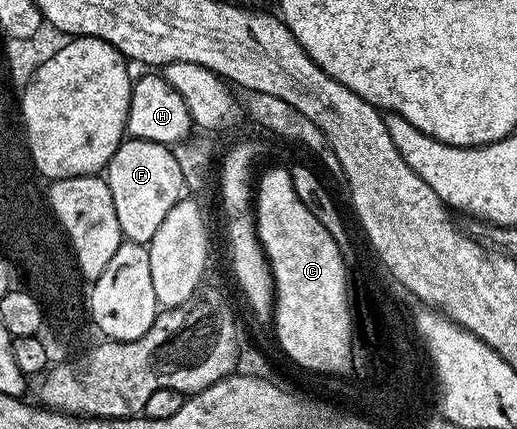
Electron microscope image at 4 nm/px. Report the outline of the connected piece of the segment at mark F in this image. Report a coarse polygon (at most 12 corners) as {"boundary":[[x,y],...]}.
{"boundary":[[136,137],[105,170],[124,238],[147,245],[185,197],[171,147]]}

